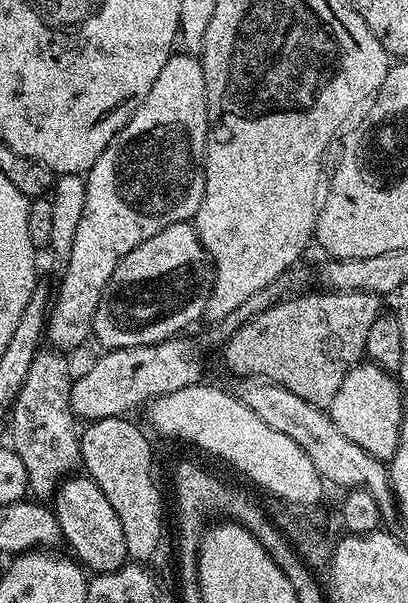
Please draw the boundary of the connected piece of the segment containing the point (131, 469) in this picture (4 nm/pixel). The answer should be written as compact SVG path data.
M107 416L101 420L91 421L80 434L80 462L83 471L95 482L98 490L102 490L102 494L106 494L106 499L109 500L114 514L118 514L118 522L122 522L122 535L126 538L126 550L128 551L127 559L132 562L148 562L148 559L159 550L160 539L164 536L164 496L160 493L160 484L156 481L155 470L152 469L152 444L144 437L143 430L138 425L131 424L128 420L131 419L125 418L124 416Z

